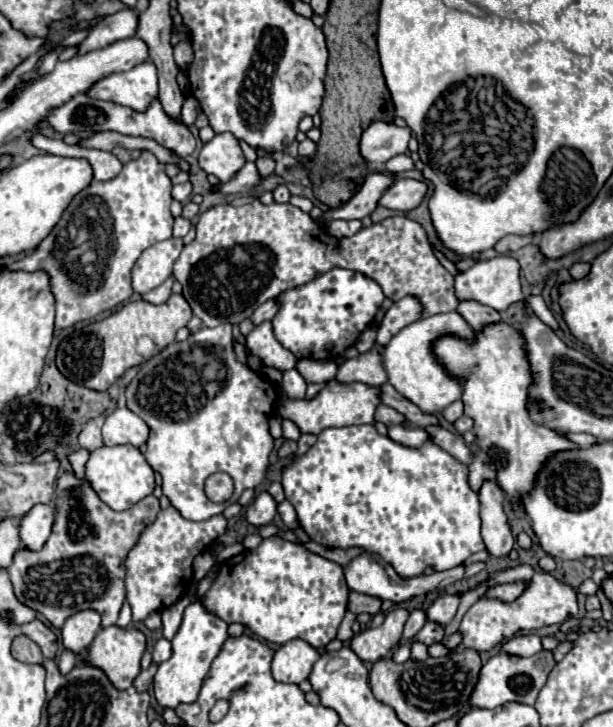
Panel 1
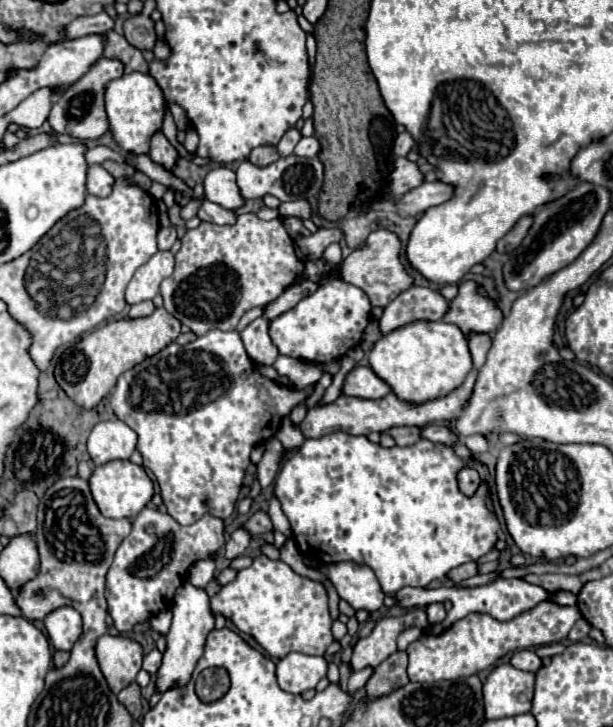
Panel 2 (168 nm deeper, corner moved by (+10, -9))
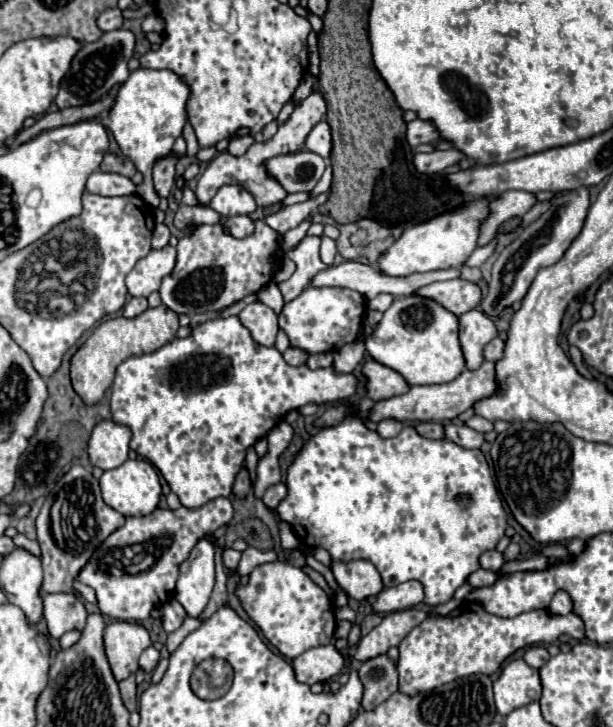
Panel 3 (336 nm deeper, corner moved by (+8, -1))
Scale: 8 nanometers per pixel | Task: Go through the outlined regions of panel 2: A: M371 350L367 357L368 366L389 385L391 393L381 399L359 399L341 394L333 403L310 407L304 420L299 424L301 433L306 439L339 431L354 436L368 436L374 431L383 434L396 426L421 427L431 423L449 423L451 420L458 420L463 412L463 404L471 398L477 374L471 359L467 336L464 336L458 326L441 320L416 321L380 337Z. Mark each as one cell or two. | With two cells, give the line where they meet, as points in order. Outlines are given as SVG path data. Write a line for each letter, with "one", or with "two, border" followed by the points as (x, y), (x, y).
A: two, border (473, 369), (447, 395), (426, 402), (413, 404), (400, 399), (391, 392)

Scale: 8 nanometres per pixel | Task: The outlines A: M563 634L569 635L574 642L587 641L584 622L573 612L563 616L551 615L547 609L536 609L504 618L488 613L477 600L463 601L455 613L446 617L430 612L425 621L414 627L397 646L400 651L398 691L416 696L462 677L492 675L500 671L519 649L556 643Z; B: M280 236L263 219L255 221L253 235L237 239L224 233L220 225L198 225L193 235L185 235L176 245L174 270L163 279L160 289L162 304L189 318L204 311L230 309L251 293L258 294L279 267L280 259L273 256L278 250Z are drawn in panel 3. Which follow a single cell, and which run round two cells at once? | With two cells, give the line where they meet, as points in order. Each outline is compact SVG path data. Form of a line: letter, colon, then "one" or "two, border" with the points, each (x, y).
A: one
B: one

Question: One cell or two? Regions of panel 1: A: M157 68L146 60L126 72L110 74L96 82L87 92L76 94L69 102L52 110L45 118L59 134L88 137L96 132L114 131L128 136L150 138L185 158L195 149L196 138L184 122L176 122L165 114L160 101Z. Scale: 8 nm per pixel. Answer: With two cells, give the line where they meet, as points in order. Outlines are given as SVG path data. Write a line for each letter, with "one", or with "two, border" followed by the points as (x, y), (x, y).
A: two, border (86, 92), (92, 97), (110, 100), (141, 112), (152, 102), (156, 101)

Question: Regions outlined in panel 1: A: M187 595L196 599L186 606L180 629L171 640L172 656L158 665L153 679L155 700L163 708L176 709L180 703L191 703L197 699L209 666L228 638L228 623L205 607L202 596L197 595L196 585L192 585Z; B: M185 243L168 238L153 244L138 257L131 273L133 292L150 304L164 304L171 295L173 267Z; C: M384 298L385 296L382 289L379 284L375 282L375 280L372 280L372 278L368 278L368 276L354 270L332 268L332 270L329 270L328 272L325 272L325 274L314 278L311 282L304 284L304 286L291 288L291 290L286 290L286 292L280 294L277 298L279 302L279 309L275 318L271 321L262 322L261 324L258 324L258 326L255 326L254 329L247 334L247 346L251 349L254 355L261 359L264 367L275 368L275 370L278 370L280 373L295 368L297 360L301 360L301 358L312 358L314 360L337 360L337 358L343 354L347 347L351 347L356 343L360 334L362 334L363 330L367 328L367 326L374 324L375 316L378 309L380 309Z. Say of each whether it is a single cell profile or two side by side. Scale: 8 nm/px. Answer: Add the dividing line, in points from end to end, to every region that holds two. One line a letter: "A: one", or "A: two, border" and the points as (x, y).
A: one
B: two, border (172, 277), (168, 277), (159, 285), (141, 295)
C: two, border (271, 321), (275, 337), (297, 359)

